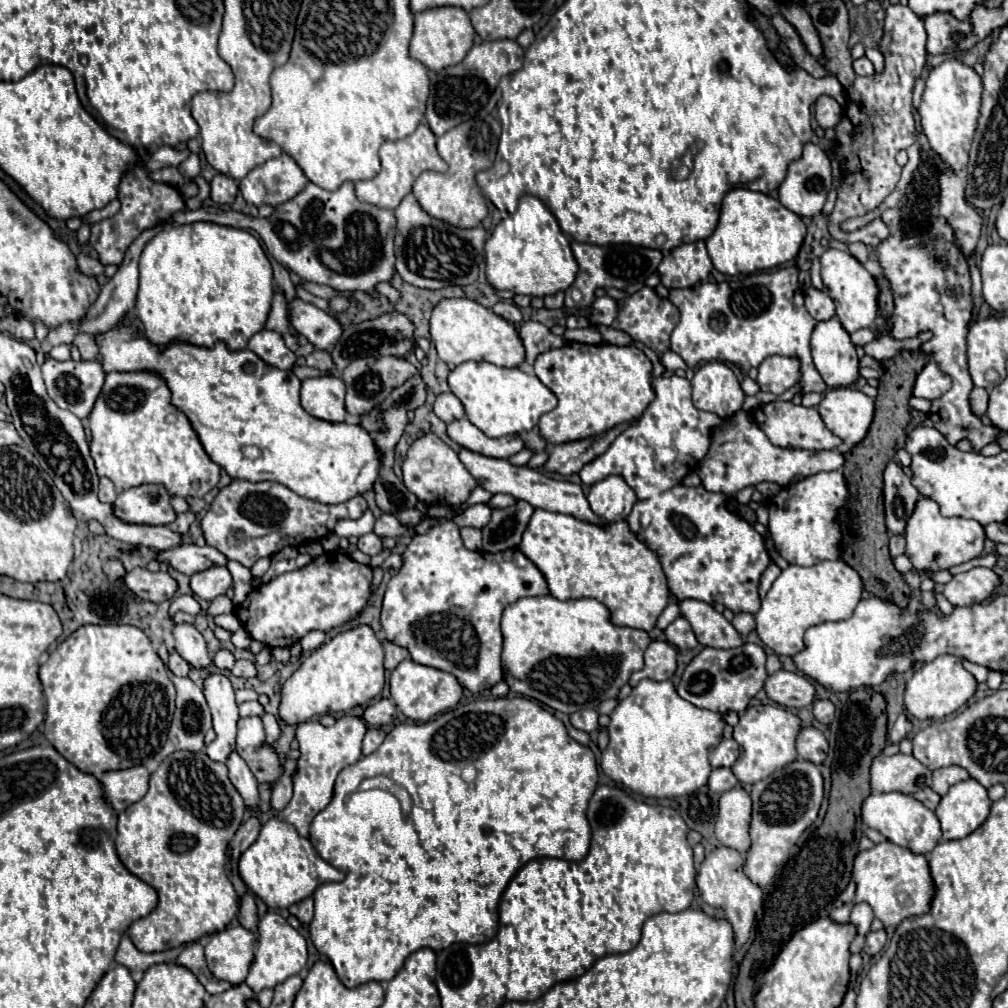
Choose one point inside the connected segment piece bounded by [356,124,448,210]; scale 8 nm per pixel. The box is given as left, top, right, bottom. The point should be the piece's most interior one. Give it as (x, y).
(403, 161)

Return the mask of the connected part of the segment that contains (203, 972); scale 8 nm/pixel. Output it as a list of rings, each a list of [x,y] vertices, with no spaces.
[[[194,942],[194,944],[190,944],[190,946],[186,946],[186,948],[182,950],[182,954],[178,956],[178,964],[186,966],[188,970],[192,970],[192,974],[200,980],[200,984],[202,984],[210,994],[220,994],[220,992],[232,988],[232,984],[228,984],[228,982],[224,982],[224,980],[216,980],[216,978],[212,976],[212,972],[210,972],[208,966],[206,966],[206,960],[204,960],[204,946],[198,944],[198,942]]]

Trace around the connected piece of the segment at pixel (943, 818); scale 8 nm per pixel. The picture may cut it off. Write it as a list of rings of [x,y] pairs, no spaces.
[[[970,778],[954,784],[934,810],[942,826],[942,840],[958,840],[974,832],[988,818],[990,804],[980,782]]]

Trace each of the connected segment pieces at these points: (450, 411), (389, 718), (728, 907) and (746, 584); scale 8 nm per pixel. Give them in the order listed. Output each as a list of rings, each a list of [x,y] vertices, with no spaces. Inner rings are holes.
[[[444,392],[440,396],[436,396],[436,404],[434,404],[434,414],[444,420],[446,424],[464,418],[464,406],[462,402],[452,394],[452,392]]]
[[[380,698],[366,708],[364,720],[372,726],[390,726],[396,720],[396,704],[392,700]]]
[[[716,848],[714,852],[710,852],[700,868],[700,874],[696,878],[700,890],[702,890],[702,900],[706,904],[712,904],[716,908],[722,908],[726,914],[726,920],[732,924],[734,928],[734,948],[742,948],[748,938],[750,938],[750,930],[754,926],[754,918],[756,918],[756,908],[762,906],[762,888],[752,884],[748,880],[748,876],[744,876],[744,872],[740,872],[740,864],[744,862],[742,854],[732,850],[732,848]]]
[[[678,484],[676,488],[670,488],[668,492],[652,500],[636,502],[626,522],[630,526],[630,532],[634,532],[644,544],[648,544],[652,552],[656,552],[662,570],[668,578],[668,588],[672,596],[676,596],[678,600],[696,598],[708,604],[722,604],[734,614],[740,612],[756,614],[760,610],[758,584],[762,572],[768,568],[770,556],[766,552],[766,546],[762,544],[764,538],[744,518],[732,514],[726,508],[724,494],[708,492],[702,484],[700,486]]]

